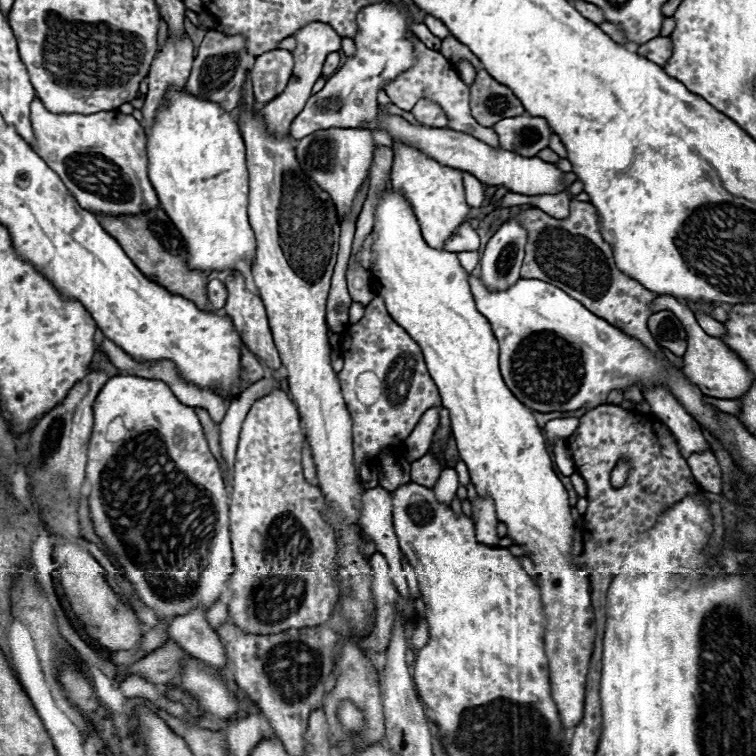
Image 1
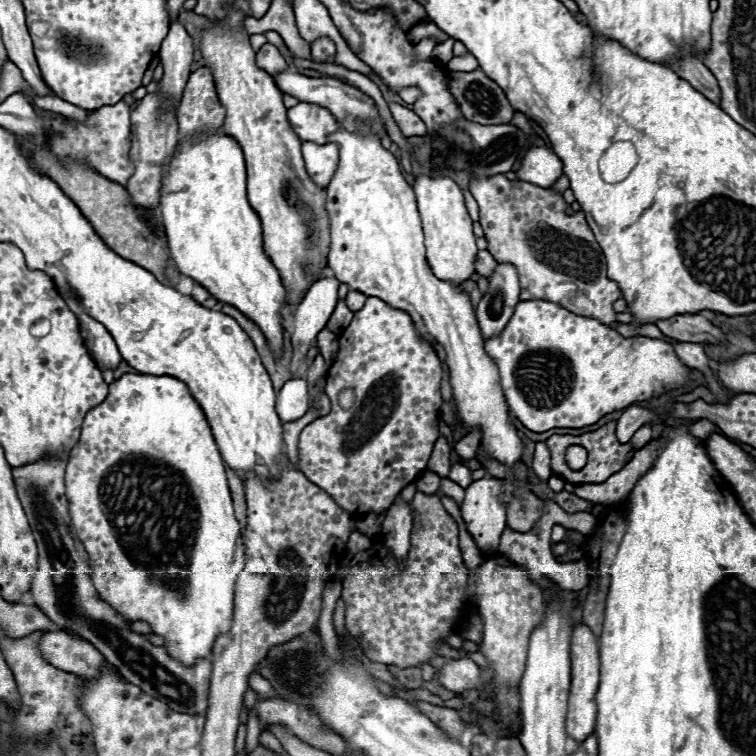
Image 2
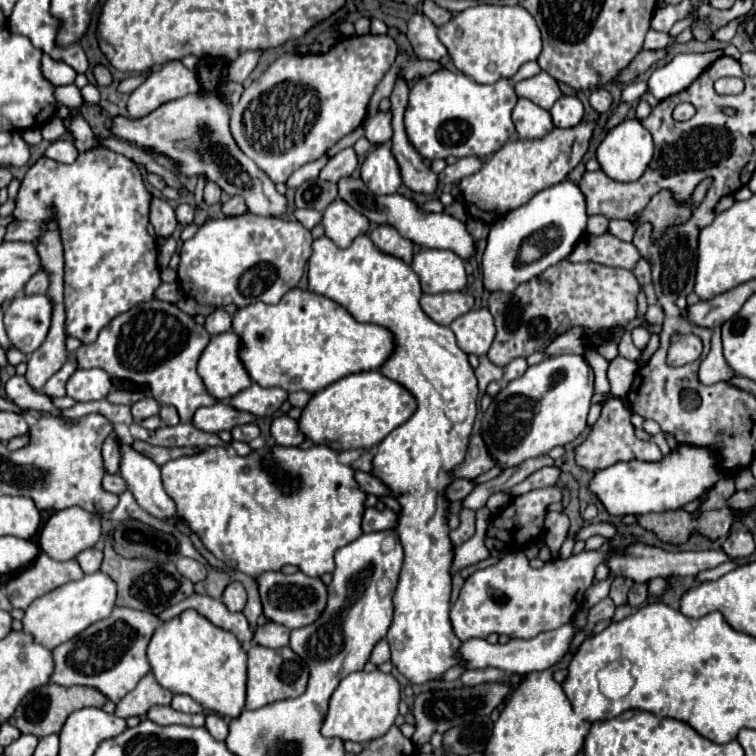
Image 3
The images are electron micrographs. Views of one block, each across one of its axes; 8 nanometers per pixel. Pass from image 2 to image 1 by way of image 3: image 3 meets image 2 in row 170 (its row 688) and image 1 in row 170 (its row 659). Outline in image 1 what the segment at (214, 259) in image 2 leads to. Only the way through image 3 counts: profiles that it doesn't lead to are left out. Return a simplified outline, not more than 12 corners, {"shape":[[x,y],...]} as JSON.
{"shape":[[170,88],[148,176],[188,266],[252,260],[236,120]]}

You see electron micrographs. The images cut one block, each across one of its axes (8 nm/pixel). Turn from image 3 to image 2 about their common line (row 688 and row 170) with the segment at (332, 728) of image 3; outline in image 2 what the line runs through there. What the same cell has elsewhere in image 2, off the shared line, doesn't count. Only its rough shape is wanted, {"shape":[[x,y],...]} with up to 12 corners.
{"shape":[[338,122],[328,268],[406,310],[450,368],[464,428],[522,460],[464,290],[424,256],[412,186]]}

